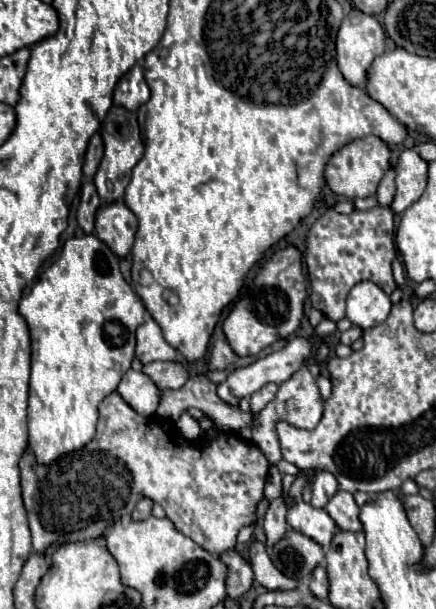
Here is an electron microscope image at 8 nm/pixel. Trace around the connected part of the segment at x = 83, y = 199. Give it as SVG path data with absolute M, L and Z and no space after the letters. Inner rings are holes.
M84 182L82 184L82 194L80 194L80 206L78 206L78 226L86 232L86 234L94 234L94 218L96 212L100 208L100 198L96 194L96 188L92 182Z

